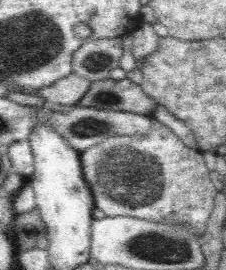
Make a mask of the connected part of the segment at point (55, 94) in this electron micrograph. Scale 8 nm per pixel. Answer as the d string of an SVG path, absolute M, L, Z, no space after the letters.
M72 72L69 76L63 76L61 80L49 84L48 88L37 91L27 91L26 89L23 94L43 97L49 108L69 108L72 105L77 105L78 101L84 98L84 95L89 91L90 84L90 80Z

